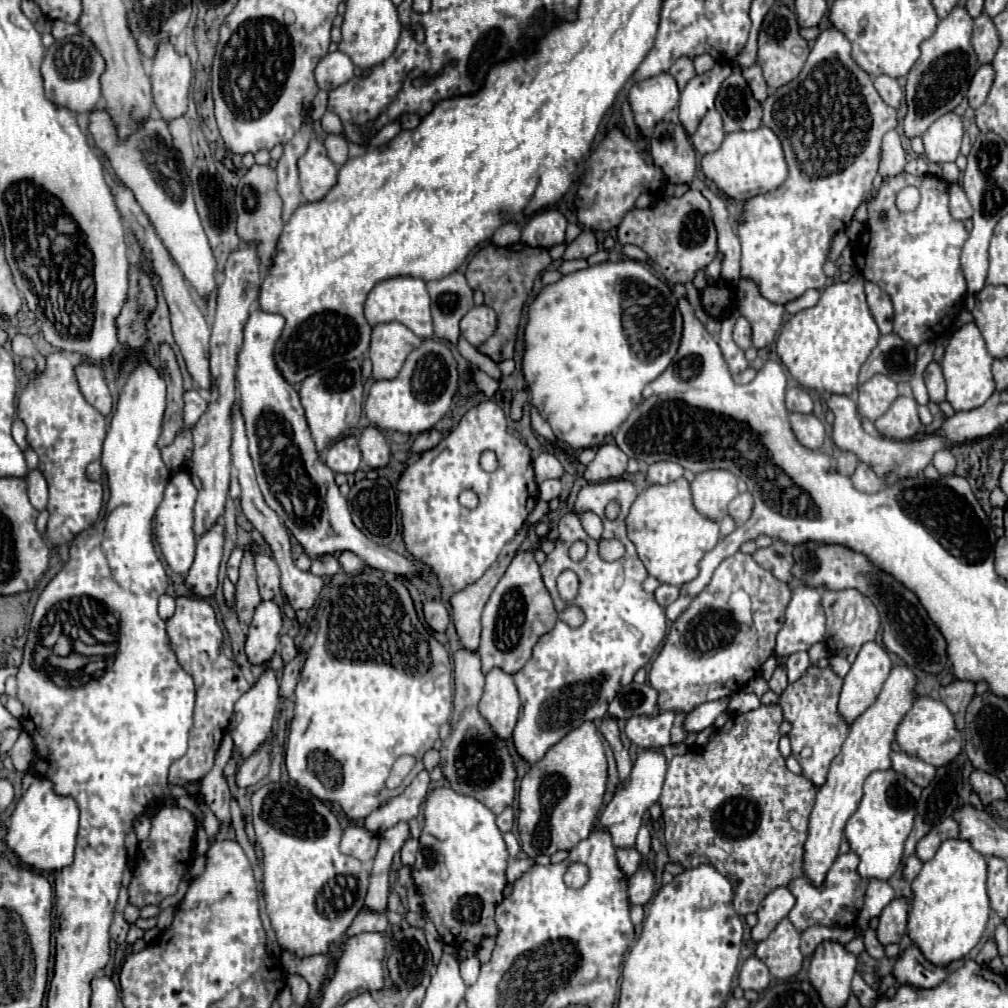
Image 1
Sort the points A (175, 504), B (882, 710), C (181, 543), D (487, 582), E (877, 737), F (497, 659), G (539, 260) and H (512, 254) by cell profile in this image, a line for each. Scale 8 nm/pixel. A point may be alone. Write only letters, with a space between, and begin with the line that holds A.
A C
B E
D
F
G H

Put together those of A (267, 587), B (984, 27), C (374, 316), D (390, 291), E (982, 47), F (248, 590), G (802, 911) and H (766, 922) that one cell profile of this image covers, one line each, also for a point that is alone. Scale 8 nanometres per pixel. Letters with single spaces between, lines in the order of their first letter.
A
B E
C D
F
G
H

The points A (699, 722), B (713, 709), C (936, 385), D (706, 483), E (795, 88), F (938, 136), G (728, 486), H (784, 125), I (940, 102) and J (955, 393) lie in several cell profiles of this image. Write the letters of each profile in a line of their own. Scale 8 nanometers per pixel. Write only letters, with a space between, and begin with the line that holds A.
A B
C
D G
E H
F
I
J

